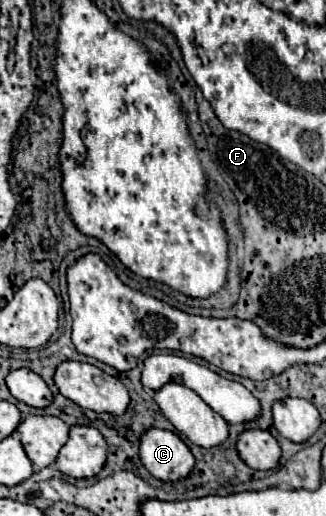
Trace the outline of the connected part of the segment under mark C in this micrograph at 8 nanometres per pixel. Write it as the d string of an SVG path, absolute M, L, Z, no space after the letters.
M151 428L141 436L139 456L151 476L163 482L183 480L195 466L195 458L187 444L177 434L159 428Z

